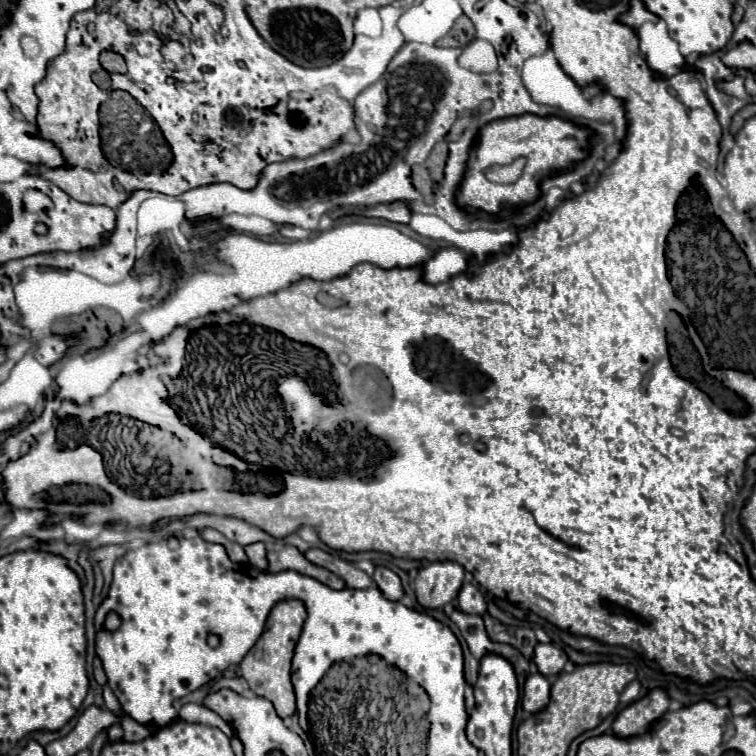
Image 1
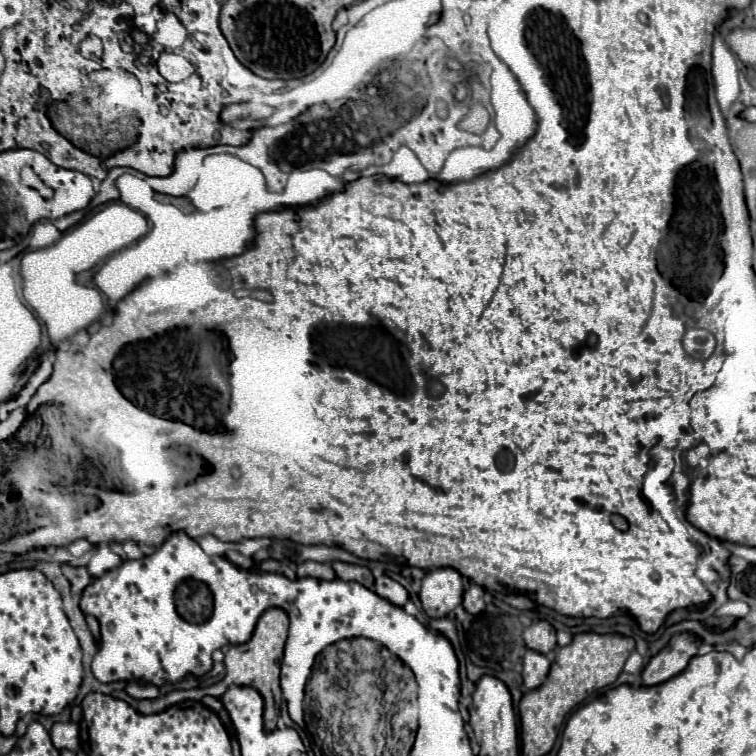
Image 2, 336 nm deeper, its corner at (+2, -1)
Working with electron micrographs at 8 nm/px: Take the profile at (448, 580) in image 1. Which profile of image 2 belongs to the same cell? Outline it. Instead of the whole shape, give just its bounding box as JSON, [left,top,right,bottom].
[419,569,463,617]

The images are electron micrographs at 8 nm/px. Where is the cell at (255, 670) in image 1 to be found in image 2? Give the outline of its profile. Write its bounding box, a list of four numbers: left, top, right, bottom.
[225,609,289,733]

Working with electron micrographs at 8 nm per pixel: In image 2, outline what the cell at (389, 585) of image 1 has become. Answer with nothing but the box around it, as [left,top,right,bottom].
[375,575,409,607]

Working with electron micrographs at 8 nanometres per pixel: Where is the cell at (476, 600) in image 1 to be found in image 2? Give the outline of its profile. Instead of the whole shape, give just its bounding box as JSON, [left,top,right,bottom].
[463,583,485,615]

